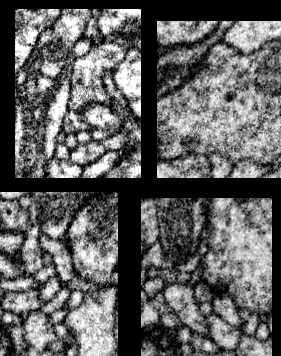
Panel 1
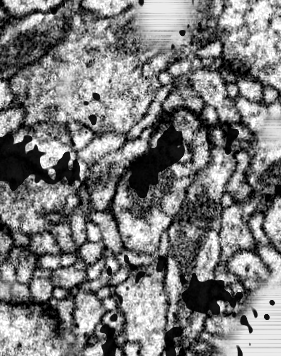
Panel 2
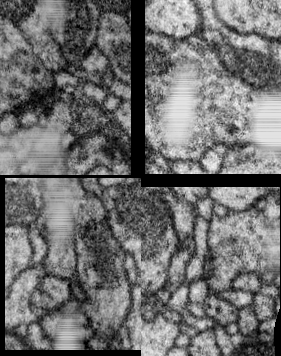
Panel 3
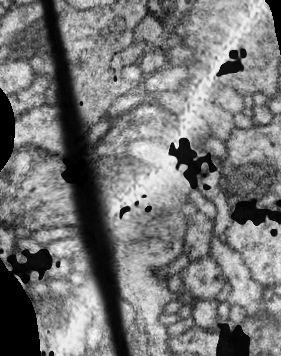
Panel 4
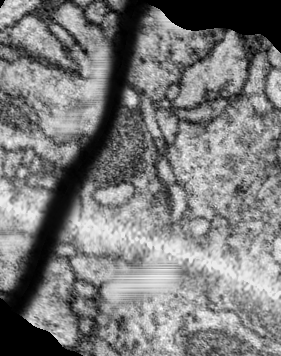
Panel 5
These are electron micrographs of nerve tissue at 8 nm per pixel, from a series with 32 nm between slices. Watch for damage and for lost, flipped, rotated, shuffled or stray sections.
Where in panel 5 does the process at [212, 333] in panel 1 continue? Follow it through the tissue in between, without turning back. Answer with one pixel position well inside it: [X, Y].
[93, 270]

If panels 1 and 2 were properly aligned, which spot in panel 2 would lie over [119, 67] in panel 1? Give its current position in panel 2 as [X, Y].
[268, 215]

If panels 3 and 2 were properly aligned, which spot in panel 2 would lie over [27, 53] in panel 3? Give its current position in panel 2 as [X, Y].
[247, 24]

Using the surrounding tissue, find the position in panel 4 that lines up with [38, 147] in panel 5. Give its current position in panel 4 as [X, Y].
[152, 316]

